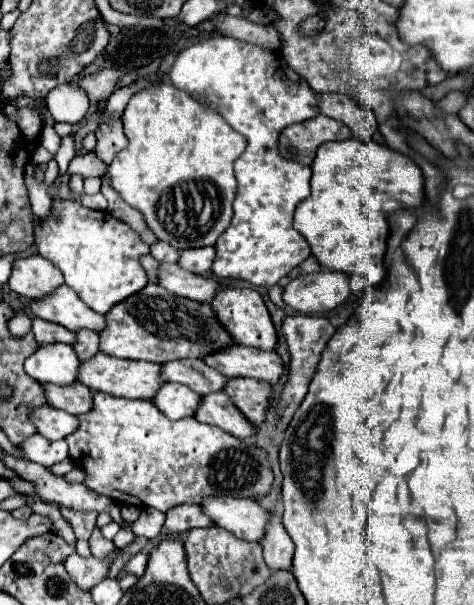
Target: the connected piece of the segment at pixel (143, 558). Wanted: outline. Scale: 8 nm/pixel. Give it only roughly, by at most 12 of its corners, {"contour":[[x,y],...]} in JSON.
{"contour":[[139,552],[121,572],[139,576],[147,566],[147,552]]}

